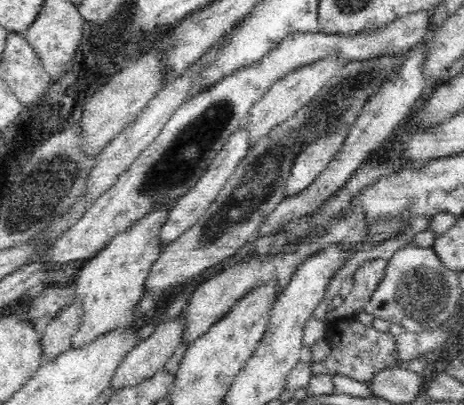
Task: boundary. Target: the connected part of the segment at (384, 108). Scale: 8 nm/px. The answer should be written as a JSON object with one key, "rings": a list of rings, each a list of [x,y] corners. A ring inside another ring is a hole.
{"rings":[[[423,44],[419,50],[410,48],[403,60],[403,65],[398,71],[393,71],[390,77],[381,85],[377,93],[371,95],[363,105],[363,112],[359,114],[357,122],[345,134],[345,142],[335,154],[335,158],[330,162],[329,166],[305,189],[293,196],[285,197],[276,207],[275,210],[266,218],[258,230],[260,240],[263,243],[269,241],[268,235],[273,232],[276,236],[281,236],[284,232],[284,226],[305,214],[313,215],[325,202],[335,196],[345,183],[349,180],[356,170],[364,164],[371,152],[378,150],[395,129],[408,120],[411,114],[413,104],[419,100],[419,96],[423,94],[427,82],[423,75],[423,66],[425,66],[428,58],[428,44]]]}

